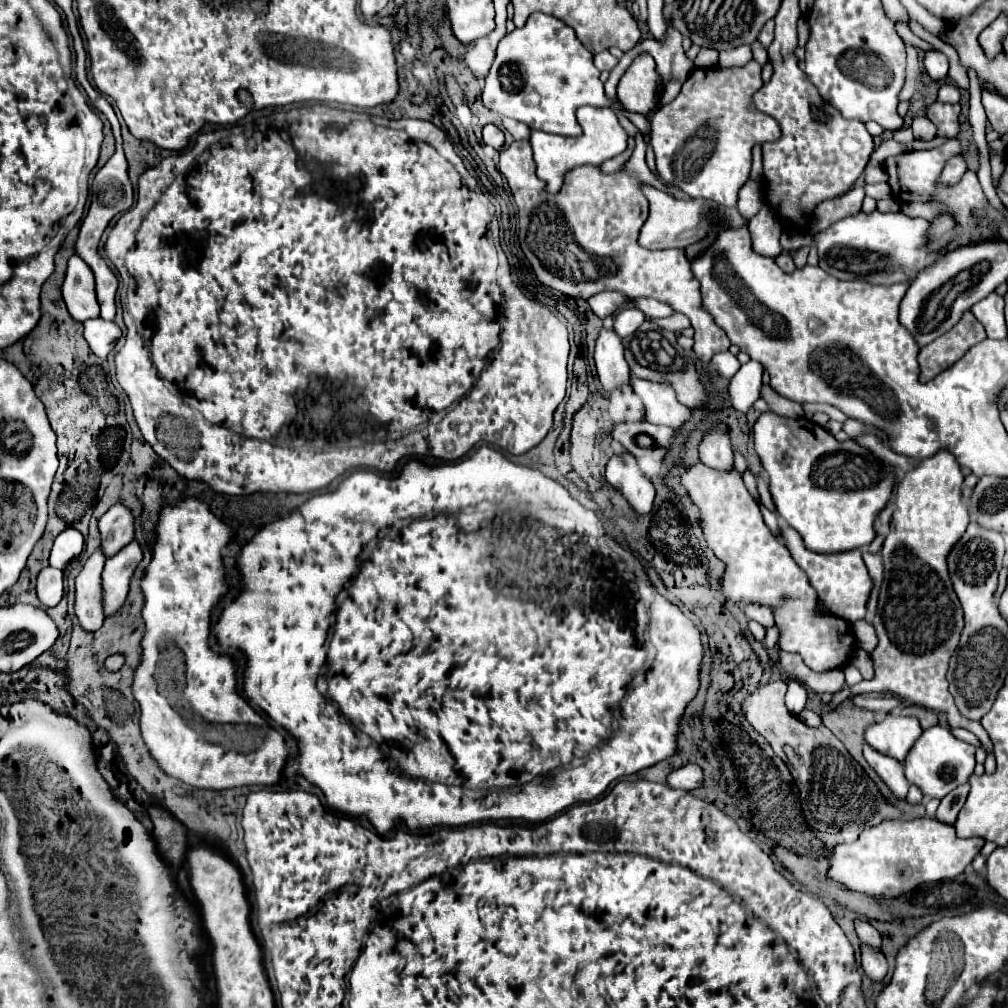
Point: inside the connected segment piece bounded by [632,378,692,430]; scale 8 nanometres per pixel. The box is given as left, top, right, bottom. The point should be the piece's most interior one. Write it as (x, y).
(662, 407)

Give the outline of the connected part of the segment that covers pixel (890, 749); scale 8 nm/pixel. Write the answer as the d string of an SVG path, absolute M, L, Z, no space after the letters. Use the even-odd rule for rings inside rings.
M888 714L884 720L872 724L866 730L866 742L878 752L896 758L898 762L904 762L908 750L912 748L920 734L922 728L918 718Z

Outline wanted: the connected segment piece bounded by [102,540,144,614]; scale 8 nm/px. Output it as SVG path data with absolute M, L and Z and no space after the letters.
M138 540L124 546L116 556L106 560L102 572L102 590L104 590L104 610L106 614L114 614L126 600L130 578L138 564L142 562L142 546Z

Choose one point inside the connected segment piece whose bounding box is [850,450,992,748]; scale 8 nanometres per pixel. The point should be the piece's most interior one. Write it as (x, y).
(918, 620)

